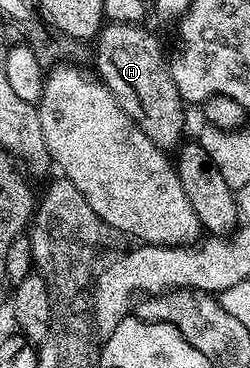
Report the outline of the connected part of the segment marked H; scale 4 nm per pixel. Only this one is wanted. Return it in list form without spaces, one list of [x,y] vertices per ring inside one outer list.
[[[109,22],[102,27],[95,37],[96,75],[155,146],[173,150],[182,143],[187,108],[169,73],[167,52],[165,56],[155,33],[141,27],[145,26],[137,22]]]

